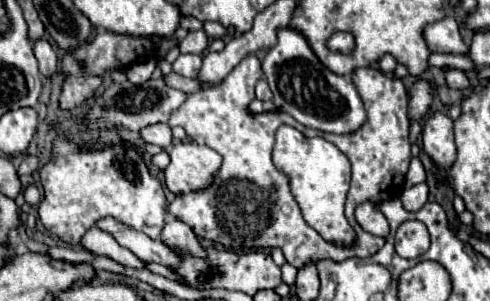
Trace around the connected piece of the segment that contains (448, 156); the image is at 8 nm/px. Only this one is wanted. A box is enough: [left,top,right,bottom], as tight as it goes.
[421,113,455,171]

